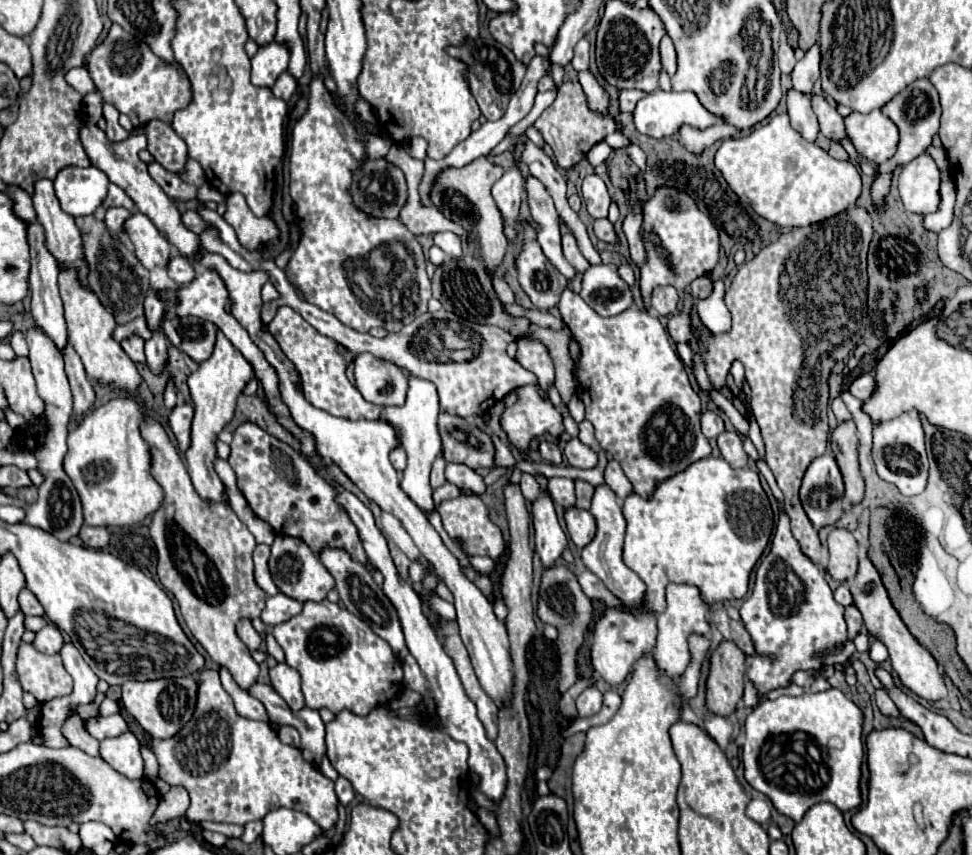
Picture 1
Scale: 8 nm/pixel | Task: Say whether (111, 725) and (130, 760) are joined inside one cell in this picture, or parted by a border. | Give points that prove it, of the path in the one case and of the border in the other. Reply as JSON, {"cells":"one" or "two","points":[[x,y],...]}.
{"cells":"two","points":[[100,741],[106,740],[107,738],[122,736],[125,732],[129,731]]}

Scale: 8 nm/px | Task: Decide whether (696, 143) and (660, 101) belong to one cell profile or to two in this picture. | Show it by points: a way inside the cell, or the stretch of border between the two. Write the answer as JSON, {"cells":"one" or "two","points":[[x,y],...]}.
{"cells":"two","points":[[672,138],[673,134],[683,124],[704,130],[709,126],[713,126],[713,124],[718,124],[718,121]]}

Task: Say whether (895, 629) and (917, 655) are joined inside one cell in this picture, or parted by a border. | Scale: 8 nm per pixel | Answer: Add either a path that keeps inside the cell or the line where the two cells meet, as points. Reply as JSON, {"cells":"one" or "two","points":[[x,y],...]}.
{"cells":"one","points":[[901,645]]}

